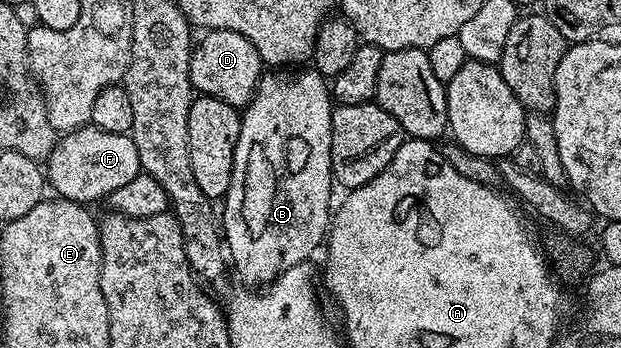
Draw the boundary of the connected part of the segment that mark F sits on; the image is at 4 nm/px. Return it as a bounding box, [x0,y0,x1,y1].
[47,124,142,202]

